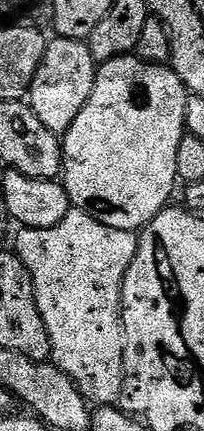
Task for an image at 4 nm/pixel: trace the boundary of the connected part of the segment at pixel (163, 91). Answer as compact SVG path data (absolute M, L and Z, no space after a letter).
M134 54L117 56L97 69L92 94L61 141L60 180L68 190L71 205L93 213L110 227L130 232L145 228L171 203L174 184L179 183L176 150L180 150L182 137L187 135L186 85L174 73L173 67L136 57Z

